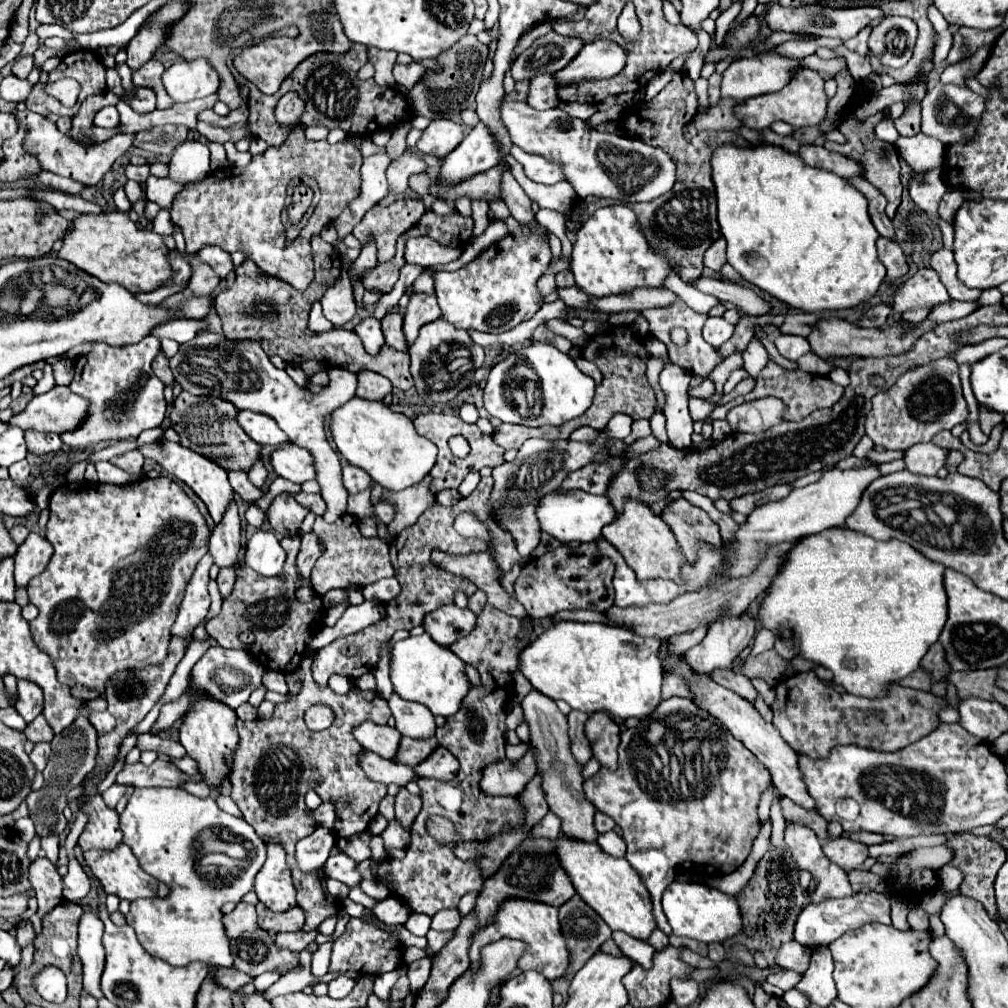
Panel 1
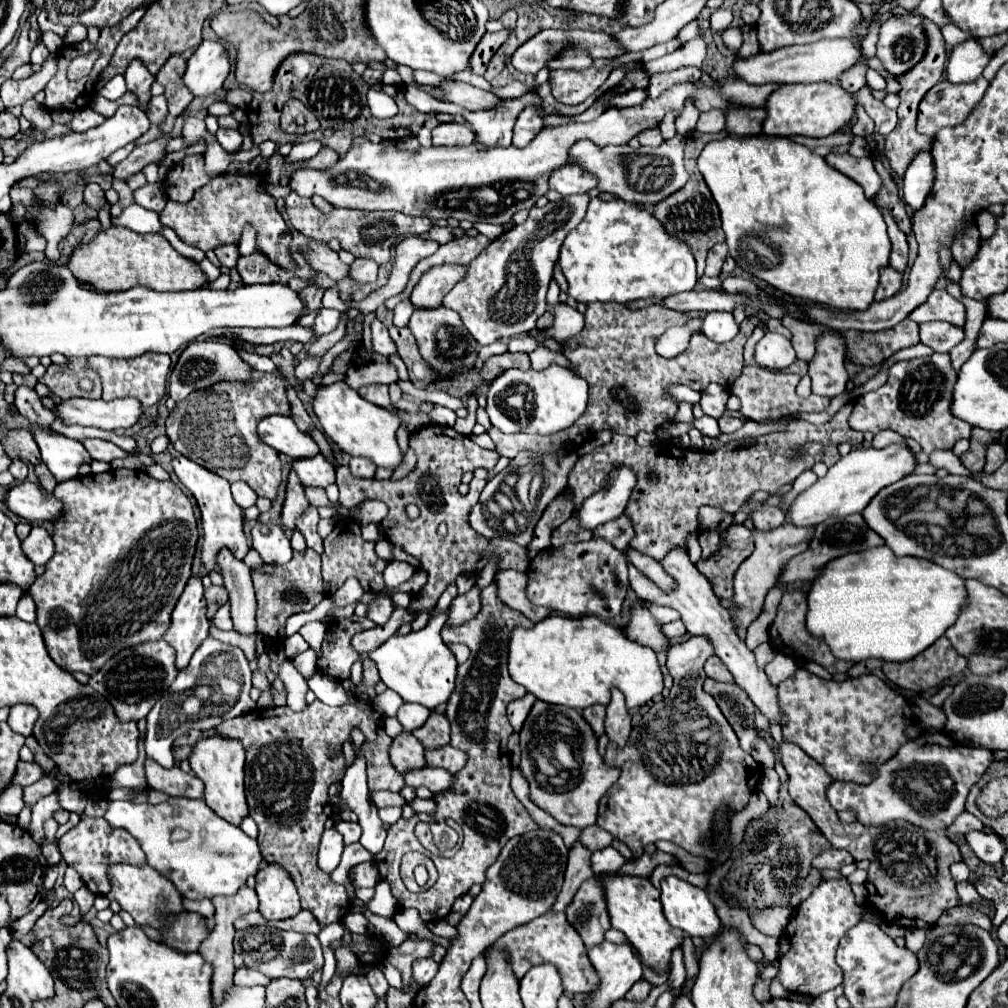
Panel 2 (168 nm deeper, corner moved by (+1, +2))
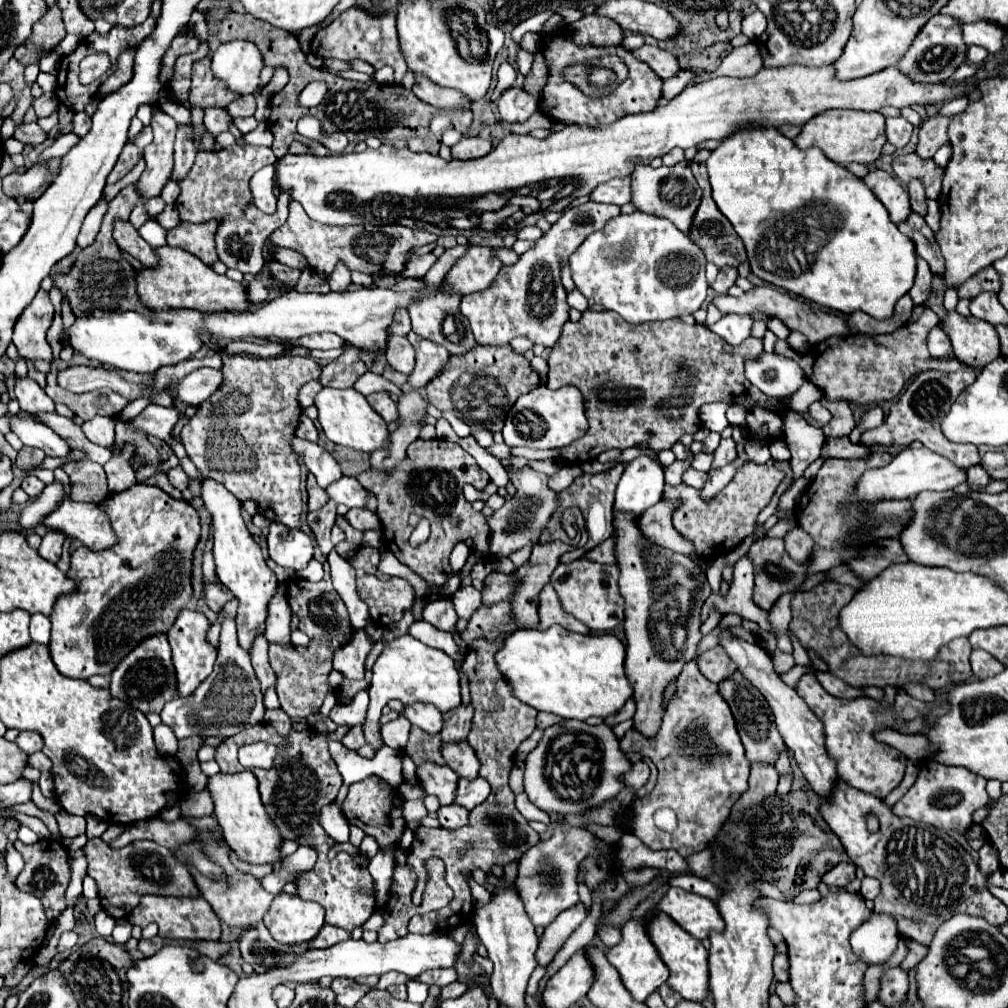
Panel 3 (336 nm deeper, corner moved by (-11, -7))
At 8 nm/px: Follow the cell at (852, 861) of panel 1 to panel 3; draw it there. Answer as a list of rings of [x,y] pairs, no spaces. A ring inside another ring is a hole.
[[[840,863],[840,865],[836,865],[836,867],[832,867],[824,877],[822,877],[822,881],[828,885],[828,887],[844,887],[844,885],[848,885],[856,875],[854,875],[854,865],[852,863]]]

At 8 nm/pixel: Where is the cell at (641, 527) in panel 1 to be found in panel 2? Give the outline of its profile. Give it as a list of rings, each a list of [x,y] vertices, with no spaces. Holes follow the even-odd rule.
[[[674,546],[662,560],[660,560],[662,568],[674,578],[676,586],[672,590],[662,590],[658,588],[650,578],[646,578],[636,566],[628,564],[628,578],[630,578],[630,586],[632,590],[636,592],[636,596],[648,604],[660,604],[660,606],[670,606],[674,608],[680,616],[682,616],[682,622],[686,624],[686,630],[690,634],[704,634],[712,640],[714,644],[714,650],[716,650],[716,656],[730,668],[736,684],[740,688],[744,688],[750,696],[750,700],[760,708],[760,712],[770,720],[770,722],[778,722],[782,724],[782,714],[778,710],[778,700],[776,700],[776,688],[770,686],[766,674],[762,670],[758,670],[756,662],[754,662],[754,654],[752,650],[746,648],[744,642],[740,642],[738,634],[734,632],[734,626],[732,626],[732,620],[730,620],[730,614],[726,608],[722,608],[718,604],[718,598],[714,596],[712,592],[712,586],[710,582],[694,568],[694,564],[690,562],[688,558],[688,552],[684,550],[684,546]]]

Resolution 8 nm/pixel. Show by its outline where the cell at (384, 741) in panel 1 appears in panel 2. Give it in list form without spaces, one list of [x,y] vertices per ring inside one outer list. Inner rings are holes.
[[[400,732],[392,744],[390,744],[390,762],[398,772],[404,772],[408,768],[422,768],[424,766],[424,748],[420,742],[408,734]]]

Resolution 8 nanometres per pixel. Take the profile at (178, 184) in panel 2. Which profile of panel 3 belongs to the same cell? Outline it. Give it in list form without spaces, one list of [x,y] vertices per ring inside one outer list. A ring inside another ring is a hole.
[[[240,141],[230,145],[222,151],[204,151],[198,153],[196,163],[190,175],[180,183],[180,197],[176,207],[180,211],[182,221],[186,223],[206,223],[216,219],[216,251],[220,261],[226,267],[238,269],[244,275],[252,273],[258,275],[264,267],[262,247],[268,235],[284,225],[288,217],[288,203],[280,201],[280,209],[274,215],[267,215],[260,211],[249,188],[251,176],[266,165],[273,164],[277,158],[269,147],[254,146]]]

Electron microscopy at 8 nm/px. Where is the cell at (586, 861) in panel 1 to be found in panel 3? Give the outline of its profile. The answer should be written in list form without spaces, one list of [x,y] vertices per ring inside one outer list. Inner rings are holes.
[[[666,915],[652,917],[652,921],[648,925],[648,933],[650,933],[652,943],[660,951],[660,957],[664,959],[664,963],[670,969],[668,985],[674,991],[678,991],[684,999],[702,1003],[710,993],[710,987],[708,987],[708,951],[704,949],[704,945],[698,939],[694,939],[690,933],[686,933],[680,925],[676,925]]]

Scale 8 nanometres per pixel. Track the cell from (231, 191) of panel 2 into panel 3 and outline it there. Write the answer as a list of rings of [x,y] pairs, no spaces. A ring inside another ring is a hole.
[[[208,221],[200,225],[182,223],[180,227],[168,231],[168,245],[180,247],[196,255],[206,265],[212,265],[218,261],[214,247],[214,231],[216,231],[216,221]]]

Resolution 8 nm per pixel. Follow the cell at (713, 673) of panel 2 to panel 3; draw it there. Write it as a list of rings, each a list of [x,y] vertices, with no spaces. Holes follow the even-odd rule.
[[[722,647],[700,653],[696,657],[696,663],[698,663],[702,675],[706,679],[710,679],[712,683],[720,683],[736,671],[736,663],[728,657],[728,653],[724,653]]]

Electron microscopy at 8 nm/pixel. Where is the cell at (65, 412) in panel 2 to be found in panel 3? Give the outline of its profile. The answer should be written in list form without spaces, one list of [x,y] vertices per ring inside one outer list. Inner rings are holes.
[[[148,405],[132,423],[134,427],[142,429],[148,435],[154,435],[158,439],[162,439],[164,443],[168,443],[172,447],[172,451],[176,453],[176,457],[180,459],[182,455],[186,455],[184,445],[180,441],[174,439],[172,429],[180,419],[180,411],[176,405],[172,407],[162,407],[162,405]]]

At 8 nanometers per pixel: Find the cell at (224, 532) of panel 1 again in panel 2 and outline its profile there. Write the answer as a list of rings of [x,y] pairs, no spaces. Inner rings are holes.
[[[222,548],[216,554],[216,564],[230,594],[230,614],[234,620],[234,630],[238,630],[240,634],[256,634],[256,598],[250,568],[242,560],[232,556],[228,548]]]

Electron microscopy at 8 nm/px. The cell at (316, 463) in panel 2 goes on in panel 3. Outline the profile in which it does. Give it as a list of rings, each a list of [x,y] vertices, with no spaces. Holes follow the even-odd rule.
[[[342,477],[336,485],[330,485],[328,495],[334,503],[344,503],[346,507],[364,509],[368,503],[368,491],[358,483],[356,477]]]

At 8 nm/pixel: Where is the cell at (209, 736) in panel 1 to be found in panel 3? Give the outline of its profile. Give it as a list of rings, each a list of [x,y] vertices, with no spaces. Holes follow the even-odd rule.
[[[218,773],[208,779],[208,789],[214,797],[214,817],[222,827],[228,847],[236,853],[240,861],[254,865],[276,865],[284,859],[280,855],[280,845],[284,839],[260,801],[258,781],[252,773],[236,773],[236,775]]]

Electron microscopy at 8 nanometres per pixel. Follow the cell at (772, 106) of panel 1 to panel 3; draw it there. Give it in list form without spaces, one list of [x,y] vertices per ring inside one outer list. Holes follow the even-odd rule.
[[[832,109],[828,113],[820,113],[820,117],[814,117],[808,121],[808,125],[802,127],[800,137],[796,139],[796,145],[800,149],[808,147],[818,147],[824,151],[824,155],[838,163],[838,165],[848,165],[848,163],[864,163],[870,165],[882,155],[882,147],[886,143],[886,125],[884,125],[884,115],[880,113],[860,113],[860,111],[844,111],[844,109]]]

